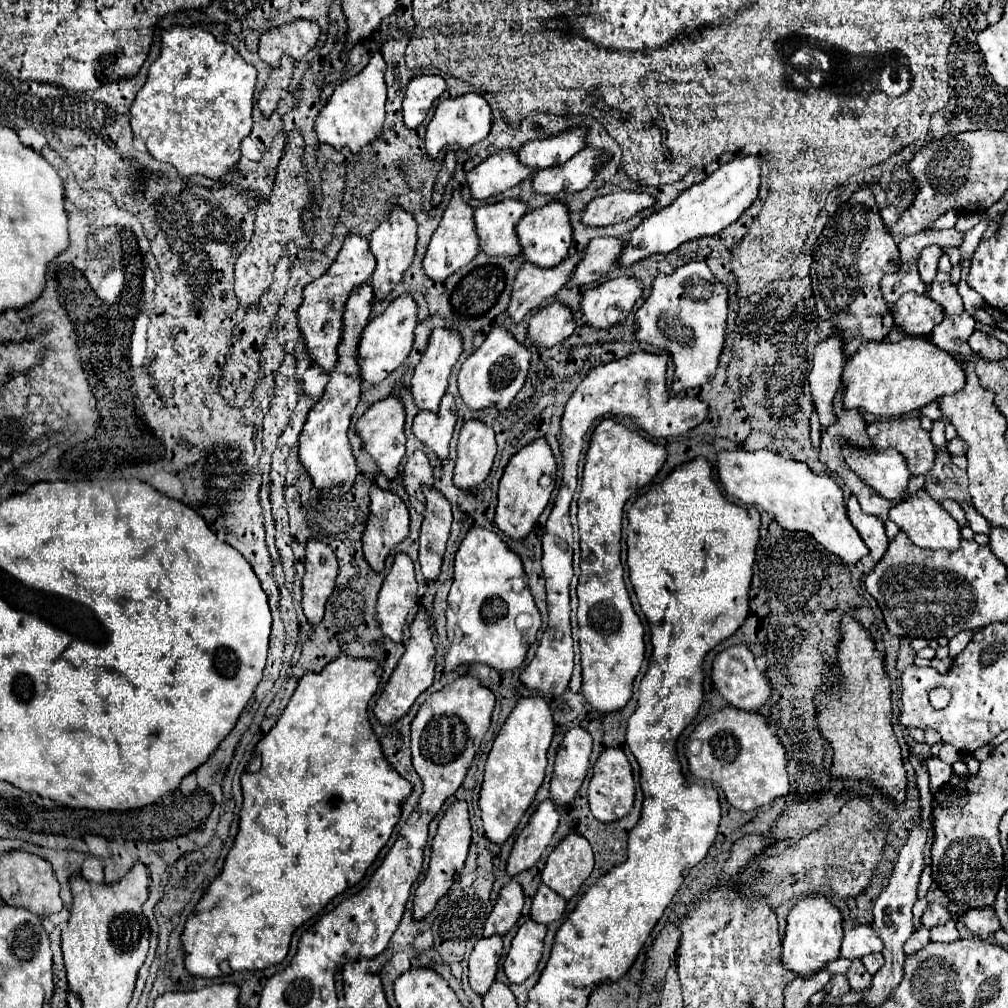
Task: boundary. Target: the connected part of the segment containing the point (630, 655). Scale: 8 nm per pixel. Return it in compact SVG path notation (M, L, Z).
M604 418L590 440L578 498L582 574L578 582L578 642L582 652L582 694L600 712L620 710L632 696L632 682L644 662L644 628L632 610L620 562L622 512L628 498L660 472L666 448Z

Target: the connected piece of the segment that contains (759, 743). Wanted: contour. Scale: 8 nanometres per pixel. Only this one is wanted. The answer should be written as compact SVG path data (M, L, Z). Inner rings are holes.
M726 706L706 716L690 734L690 740L702 742L700 754L688 754L690 772L698 780L720 784L728 804L734 808L748 812L788 794L790 782L786 772L786 748L776 736L776 726L766 716Z

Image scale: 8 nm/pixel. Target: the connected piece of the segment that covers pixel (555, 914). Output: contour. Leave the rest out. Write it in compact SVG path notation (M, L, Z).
M540 884L534 900L532 900L532 920L540 924L552 924L566 910L566 900L550 890L546 884Z

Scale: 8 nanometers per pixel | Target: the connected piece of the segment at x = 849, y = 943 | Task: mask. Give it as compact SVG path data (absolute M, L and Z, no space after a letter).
M862 924L844 934L840 956L854 960L854 958L862 958L866 954L874 954L882 950L884 950L884 942L878 938L876 930L868 924Z

